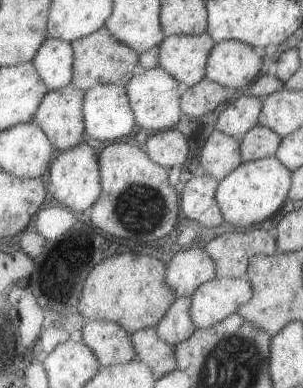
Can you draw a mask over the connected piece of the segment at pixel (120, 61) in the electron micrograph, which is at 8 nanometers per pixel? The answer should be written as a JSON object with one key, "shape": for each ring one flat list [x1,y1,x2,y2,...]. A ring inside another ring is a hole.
{"shape":[[107,26,95,31,92,35,74,40,72,45,75,49,73,82,85,92,100,84,127,86,141,69,138,51,118,41]]}

